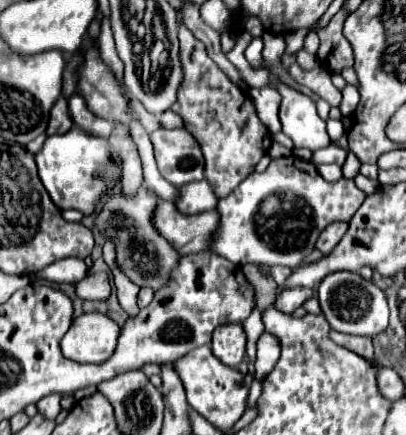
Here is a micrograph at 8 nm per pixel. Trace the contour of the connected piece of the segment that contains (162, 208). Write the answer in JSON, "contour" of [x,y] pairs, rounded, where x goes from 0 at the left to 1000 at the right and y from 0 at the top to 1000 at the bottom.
{"contour":[[[394,457],[374,494],[374,517],[443,586],[493,582],[507,577],[507,554],[517,554],[517,536],[537,517],[537,485],[448,499],[424,462]]]}

